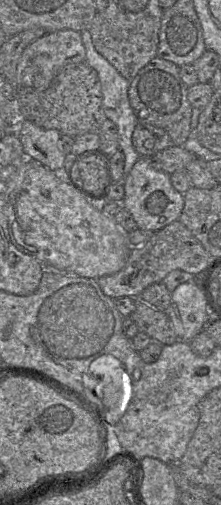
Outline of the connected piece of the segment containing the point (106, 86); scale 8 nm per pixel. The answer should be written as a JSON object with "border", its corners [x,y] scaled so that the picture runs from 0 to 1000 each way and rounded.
{"border":[[[398,59],[367,61],[362,65],[389,101],[385,125],[434,139],[452,158],[471,226],[484,236],[525,246],[534,255],[538,295],[561,303],[566,325],[552,352],[520,362],[561,364],[575,347],[633,311],[597,283],[597,265],[629,238],[584,202],[579,176],[588,160],[552,150],[507,127],[498,127],[462,109],[439,103],[416,83],[412,67]]]}

